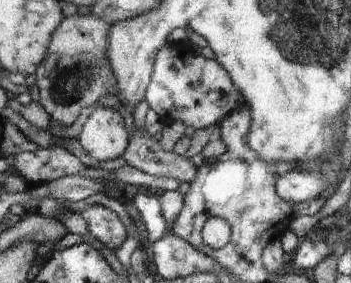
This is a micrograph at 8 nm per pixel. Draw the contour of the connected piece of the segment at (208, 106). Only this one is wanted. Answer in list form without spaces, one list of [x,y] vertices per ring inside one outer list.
[[[188,43],[164,45],[153,65],[152,83],[146,103],[165,123],[182,121],[195,130],[219,126],[244,104],[244,95],[229,77],[228,71],[214,59],[206,59]]]

